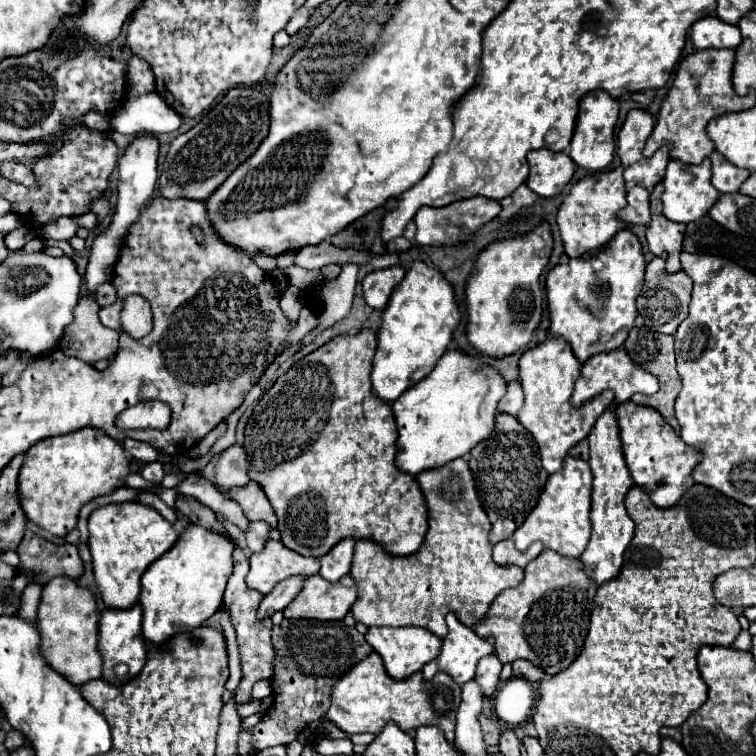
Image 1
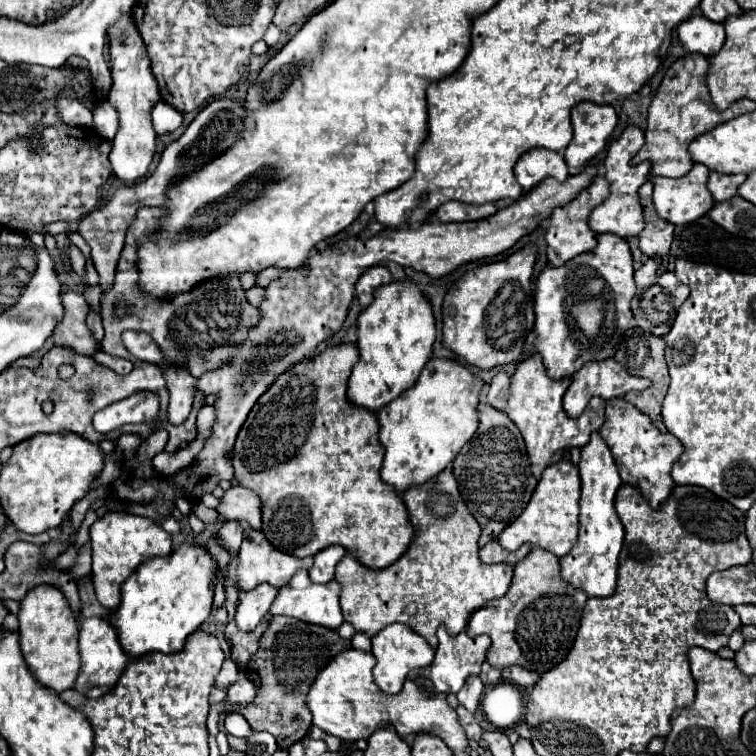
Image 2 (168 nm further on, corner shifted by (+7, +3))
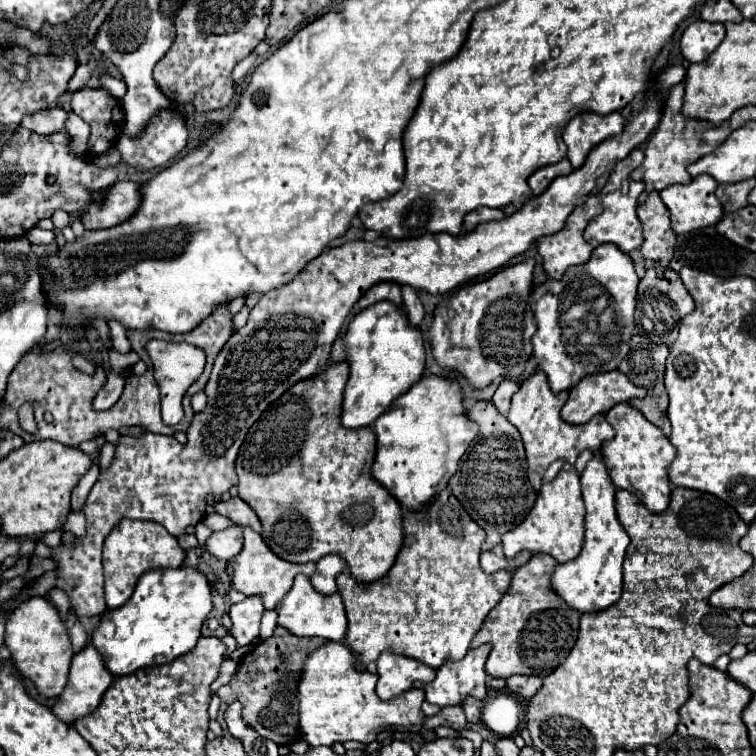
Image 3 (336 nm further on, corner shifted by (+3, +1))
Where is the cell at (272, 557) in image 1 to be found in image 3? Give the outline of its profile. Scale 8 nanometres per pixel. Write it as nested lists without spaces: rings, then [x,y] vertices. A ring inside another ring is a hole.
[[[244,529],[244,547],[242,551],[232,559],[234,563],[234,577],[232,585],[242,591],[244,595],[262,595],[264,597],[264,607],[274,609],[276,603],[290,591],[292,581],[298,573],[312,575],[316,569],[316,563],[306,563],[306,565],[290,565],[288,561],[282,561],[280,557],[274,557],[270,553],[268,545],[262,541],[262,535],[256,533],[254,529]]]

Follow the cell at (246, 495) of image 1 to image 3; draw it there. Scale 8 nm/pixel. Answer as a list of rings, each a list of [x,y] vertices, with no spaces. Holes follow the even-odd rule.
[[[230,497],[228,501],[218,501],[214,505],[214,509],[216,509],[216,513],[220,513],[220,515],[232,519],[232,521],[236,521],[242,527],[252,527],[258,533],[262,531],[262,525],[258,521],[258,515],[240,497]]]

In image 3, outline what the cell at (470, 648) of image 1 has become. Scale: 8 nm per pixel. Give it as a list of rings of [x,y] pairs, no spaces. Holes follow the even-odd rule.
[[[486,643],[476,649],[468,649],[466,657],[460,661],[444,661],[436,673],[436,679],[422,685],[426,701],[440,707],[460,705],[468,695],[484,701],[488,697],[488,675],[484,671],[488,653],[490,645]]]

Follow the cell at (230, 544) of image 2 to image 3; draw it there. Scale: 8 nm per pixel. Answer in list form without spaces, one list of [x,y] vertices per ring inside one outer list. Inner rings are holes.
[[[230,527],[224,531],[216,531],[208,537],[206,549],[210,555],[228,561],[236,557],[242,549],[242,527]]]

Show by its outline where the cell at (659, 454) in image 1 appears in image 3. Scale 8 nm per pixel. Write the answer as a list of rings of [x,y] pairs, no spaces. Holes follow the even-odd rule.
[[[620,403],[614,409],[610,409],[606,413],[606,419],[616,431],[614,439],[606,441],[606,445],[602,447],[602,455],[610,467],[610,477],[614,485],[618,489],[636,493],[652,513],[664,511],[670,503],[668,467],[676,457],[674,445],[662,433],[660,427],[644,419],[644,415],[638,409],[630,407],[628,403]]]

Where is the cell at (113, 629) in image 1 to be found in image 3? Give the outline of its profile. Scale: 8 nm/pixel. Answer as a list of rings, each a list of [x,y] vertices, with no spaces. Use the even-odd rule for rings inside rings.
[[[88,643],[86,649],[82,649],[82,653],[74,655],[68,685],[60,695],[60,703],[56,707],[52,707],[52,711],[66,723],[72,723],[78,717],[90,715],[98,707],[98,703],[102,699],[102,693],[106,693],[106,689],[112,685],[112,681],[114,681],[114,675],[106,669],[104,657],[100,655],[100,651],[92,643]]]

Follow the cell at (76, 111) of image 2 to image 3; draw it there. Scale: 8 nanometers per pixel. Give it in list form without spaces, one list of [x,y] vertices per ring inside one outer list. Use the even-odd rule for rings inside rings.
[[[56,107],[42,113],[26,115],[22,121],[22,127],[36,133],[52,133],[52,131],[66,129],[66,119],[68,119],[68,111],[64,111],[62,107]]]

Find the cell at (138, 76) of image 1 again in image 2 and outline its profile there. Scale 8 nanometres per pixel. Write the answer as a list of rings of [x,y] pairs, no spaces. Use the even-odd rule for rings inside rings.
[[[130,11],[122,13],[122,17],[112,27],[108,27],[108,39],[110,39],[110,71],[114,79],[114,87],[108,103],[120,115],[120,129],[112,141],[110,163],[118,179],[122,179],[124,183],[136,183],[140,177],[146,175],[152,163],[152,155],[156,147],[156,131],[152,127],[150,113],[152,107],[160,101],[160,91],[150,69],[150,57],[146,53],[146,45],[142,43],[140,31],[134,25],[134,15]]]

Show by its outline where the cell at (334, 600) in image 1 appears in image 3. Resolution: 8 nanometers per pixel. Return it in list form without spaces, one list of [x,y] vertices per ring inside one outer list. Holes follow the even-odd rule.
[[[298,575],[294,579],[292,589],[276,605],[276,613],[278,613],[278,625],[290,629],[290,633],[298,637],[324,637],[330,641],[342,641],[348,631],[348,619],[344,613],[340,593],[334,593],[334,595],[316,593],[316,589],[312,587],[306,575]]]

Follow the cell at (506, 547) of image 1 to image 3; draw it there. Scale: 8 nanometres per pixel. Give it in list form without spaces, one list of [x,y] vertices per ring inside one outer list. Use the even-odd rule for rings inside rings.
[[[496,545],[494,549],[486,551],[480,555],[480,567],[486,571],[486,573],[494,573],[494,571],[500,571],[500,569],[506,569],[506,571],[514,571],[518,569],[520,565],[524,565],[528,559],[532,557],[530,551],[522,551],[518,553],[516,557],[508,559],[502,551],[502,545]]]

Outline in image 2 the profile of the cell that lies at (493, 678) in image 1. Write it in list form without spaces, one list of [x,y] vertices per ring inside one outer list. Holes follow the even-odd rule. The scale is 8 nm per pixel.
[[[470,677],[466,679],[464,687],[458,691],[458,701],[460,705],[464,705],[470,713],[474,713],[480,705],[480,699],[482,699],[482,693],[484,693],[484,683],[480,677]]]

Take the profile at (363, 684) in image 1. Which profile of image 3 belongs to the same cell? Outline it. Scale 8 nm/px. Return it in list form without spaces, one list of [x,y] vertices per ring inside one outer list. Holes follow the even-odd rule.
[[[332,641],[316,649],[306,659],[302,681],[298,685],[302,737],[310,745],[332,745],[346,741],[370,743],[386,727],[400,727],[400,731],[406,733],[414,733],[414,729],[418,729],[420,733],[426,719],[420,709],[424,699],[422,689],[408,689],[392,701],[382,701],[374,691],[378,675],[358,671],[354,663],[356,655],[344,643]]]

